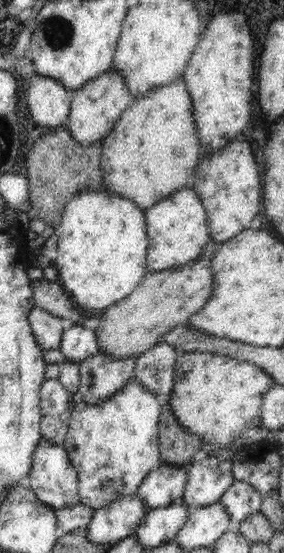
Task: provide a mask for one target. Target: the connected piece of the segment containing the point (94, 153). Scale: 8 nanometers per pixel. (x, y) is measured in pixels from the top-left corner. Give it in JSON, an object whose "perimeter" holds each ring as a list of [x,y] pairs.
{"perimeter":[[[66,124],[58,128],[42,128],[42,136],[34,142],[32,148],[27,152],[26,156],[26,176],[28,178],[28,190],[30,196],[30,211],[26,212],[31,219],[43,220],[47,226],[56,229],[61,223],[64,208],[66,204],[84,188],[92,190],[101,190],[103,186],[103,171],[99,163],[102,158],[102,141],[92,145],[80,145],[78,141],[74,141],[74,137],[70,135]]]}

